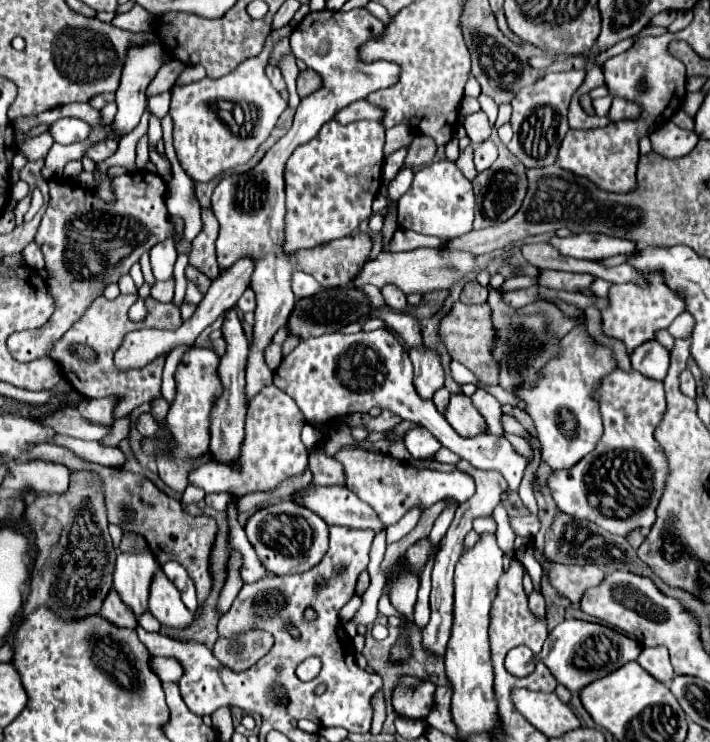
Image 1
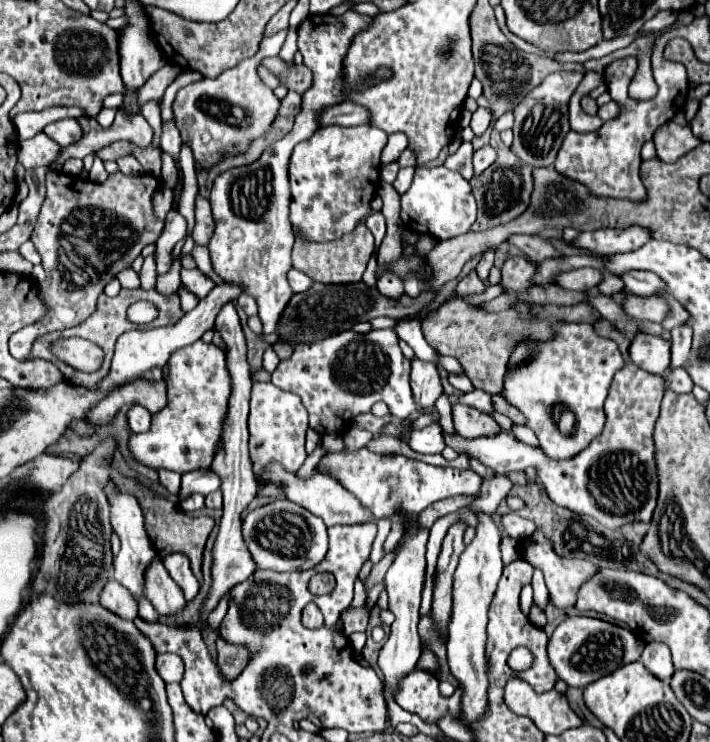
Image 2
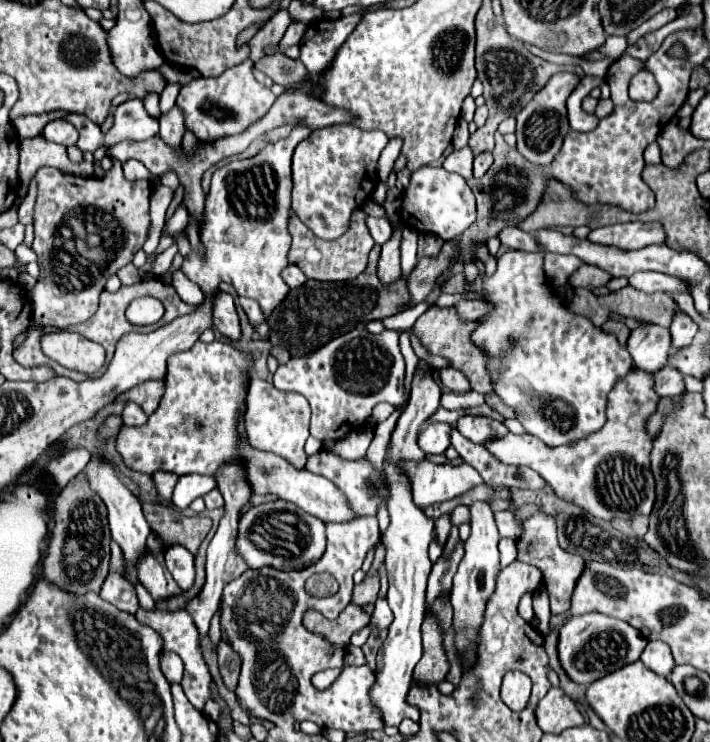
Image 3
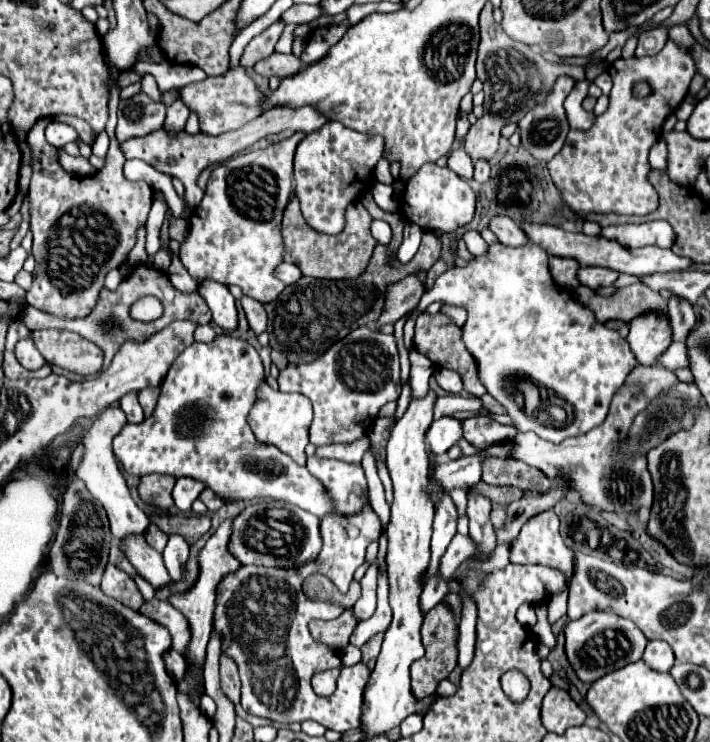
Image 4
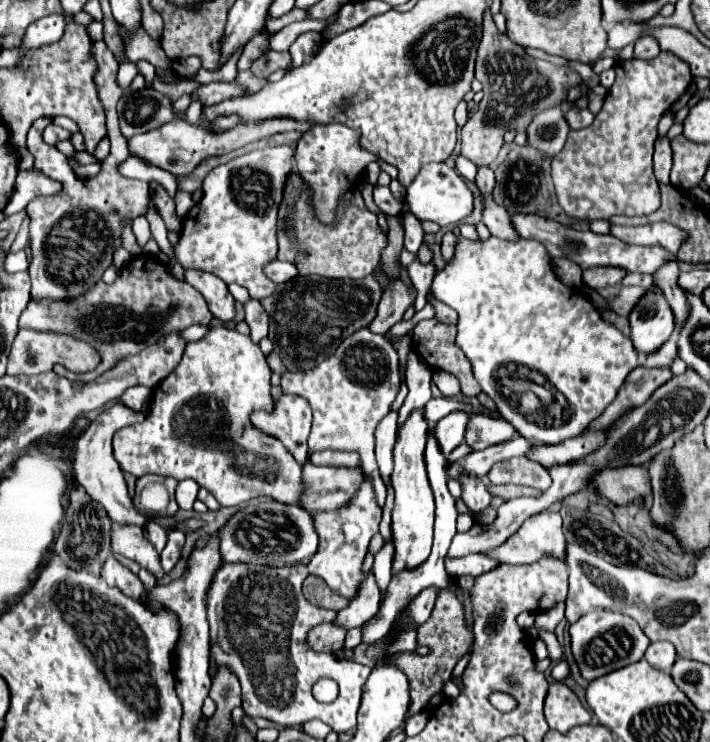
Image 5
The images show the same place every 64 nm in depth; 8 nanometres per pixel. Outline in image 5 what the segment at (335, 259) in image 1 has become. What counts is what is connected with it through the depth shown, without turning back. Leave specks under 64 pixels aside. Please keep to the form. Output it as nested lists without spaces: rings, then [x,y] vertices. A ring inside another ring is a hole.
[[[292,172],[284,188],[284,200],[278,212],[278,260],[296,264],[298,272],[304,276],[316,274],[342,280],[360,279],[371,274],[380,262],[380,252],[385,248],[388,239],[378,228],[376,214],[372,214],[364,206],[360,192],[348,192],[348,196],[340,200],[340,220],[336,222],[336,228],[324,228],[324,224],[316,224],[316,220],[308,216],[306,198],[308,188],[304,188],[300,184],[300,176]]]

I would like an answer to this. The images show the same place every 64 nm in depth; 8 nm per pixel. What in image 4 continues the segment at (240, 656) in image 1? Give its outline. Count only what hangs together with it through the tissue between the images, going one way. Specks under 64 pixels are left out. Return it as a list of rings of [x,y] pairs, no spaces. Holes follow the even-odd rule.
[[[226,654],[220,656],[220,682],[222,682],[224,694],[226,694],[234,704],[238,704],[238,702],[240,702],[238,666],[236,666],[236,662],[232,662],[232,658],[226,656]]]

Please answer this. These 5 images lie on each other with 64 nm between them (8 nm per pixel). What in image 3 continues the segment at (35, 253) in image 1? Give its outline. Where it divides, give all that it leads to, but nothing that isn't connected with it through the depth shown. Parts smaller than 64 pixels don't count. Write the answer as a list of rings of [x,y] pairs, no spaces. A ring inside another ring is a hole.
[[[20,244],[20,246],[16,248],[16,258],[18,258],[18,262],[22,262],[22,264],[36,262],[36,254],[34,254],[32,248],[26,246],[26,244]]]

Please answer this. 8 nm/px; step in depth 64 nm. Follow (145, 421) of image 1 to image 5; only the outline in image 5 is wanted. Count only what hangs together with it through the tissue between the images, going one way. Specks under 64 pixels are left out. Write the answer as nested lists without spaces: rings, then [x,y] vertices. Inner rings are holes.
[[[144,386],[128,388],[128,390],[126,390],[126,392],[120,396],[120,402],[122,402],[126,408],[130,408],[130,410],[140,412],[140,410],[142,410],[144,400],[148,400],[148,396],[150,396],[150,394],[152,394],[152,390],[144,388]]]

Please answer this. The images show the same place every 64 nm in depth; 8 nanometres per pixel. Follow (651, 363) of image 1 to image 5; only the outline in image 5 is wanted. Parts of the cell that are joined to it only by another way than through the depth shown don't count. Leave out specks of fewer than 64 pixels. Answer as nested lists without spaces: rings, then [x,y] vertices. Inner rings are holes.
[[[650,290],[632,310],[630,314],[630,340],[638,354],[646,356],[656,352],[674,332],[672,310],[664,294],[658,290]]]

